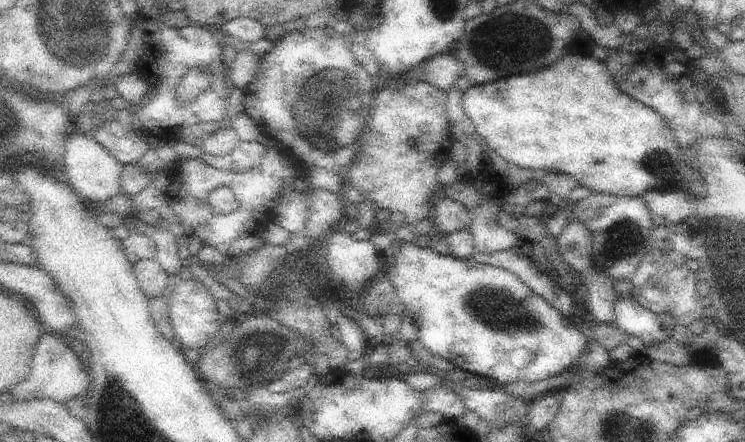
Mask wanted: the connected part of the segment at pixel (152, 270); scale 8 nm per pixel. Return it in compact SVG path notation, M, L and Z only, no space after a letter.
M157 259L139 260L133 265L133 271L148 300L166 296L165 288L169 283L169 274Z

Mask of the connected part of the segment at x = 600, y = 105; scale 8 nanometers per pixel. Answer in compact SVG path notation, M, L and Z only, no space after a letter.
M572 51L564 54L564 58L560 58L554 66L548 66L544 70L509 75L506 78L500 78L496 82L471 86L463 93L462 105L464 113L468 115L468 118L476 128L476 134L482 140L486 140L486 147L496 151L507 163L513 163L526 169L542 169L554 173L557 171L562 174L570 174L582 187L586 187L596 193L608 193L614 196L636 198L636 196L644 196L648 190L664 190L666 188L668 190L684 191L686 194L690 194L692 198L704 198L706 195L707 187L704 174L700 170L694 170L692 164L688 164L688 160L684 158L684 152L680 150L680 144L674 138L672 128L668 126L668 122L664 122L664 118L656 110L641 104L638 100L632 98L630 94L620 90L620 86L616 84L615 78L610 74L606 64L592 56L582 56L578 52Z

